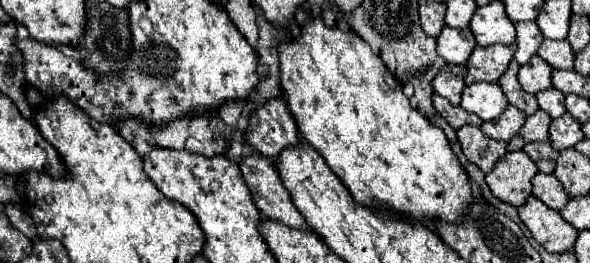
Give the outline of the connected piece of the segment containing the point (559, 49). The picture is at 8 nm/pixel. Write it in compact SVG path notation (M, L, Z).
M544 40L538 56L544 58L552 68L574 70L574 52L568 40Z

